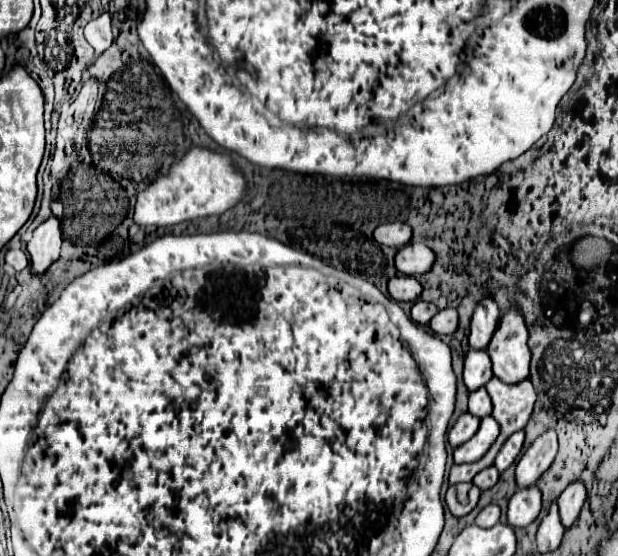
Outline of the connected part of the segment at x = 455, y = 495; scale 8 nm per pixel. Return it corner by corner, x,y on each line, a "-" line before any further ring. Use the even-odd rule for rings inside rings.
459,483
459,485
451,485
447,489
445,503
455,517
463,517
475,509
479,495
481,495
481,491
473,483

